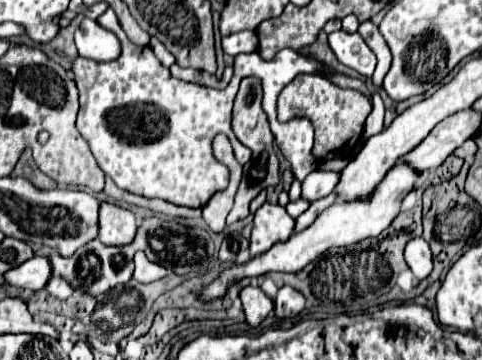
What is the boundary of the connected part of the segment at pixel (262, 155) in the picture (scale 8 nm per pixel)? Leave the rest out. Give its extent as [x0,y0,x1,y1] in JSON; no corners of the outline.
[233,79,279,215]

